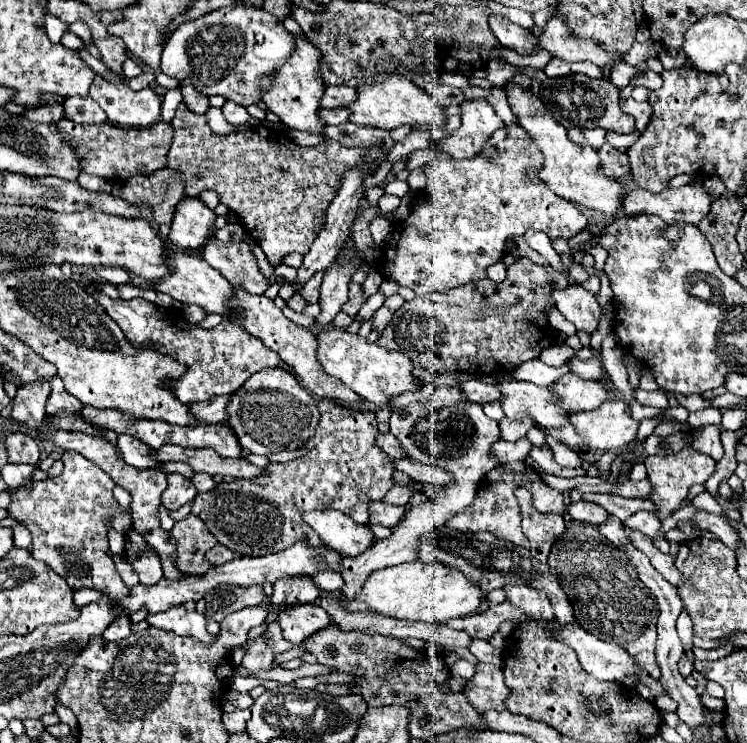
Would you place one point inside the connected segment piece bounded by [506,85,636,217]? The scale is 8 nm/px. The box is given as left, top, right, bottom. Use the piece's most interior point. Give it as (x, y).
(572, 171)

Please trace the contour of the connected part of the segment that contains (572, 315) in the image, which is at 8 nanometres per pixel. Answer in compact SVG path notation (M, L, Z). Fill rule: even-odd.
M570 285L568 289L552 291L552 297L556 301L558 311L570 323L574 323L578 331L592 335L598 329L600 305L590 291L582 289L580 285Z

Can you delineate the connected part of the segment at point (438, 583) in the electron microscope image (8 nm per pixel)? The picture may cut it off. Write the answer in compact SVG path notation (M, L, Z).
M416 559L412 563L402 563L396 567L374 571L356 599L366 601L374 611L388 617L438 623L448 621L452 617L474 615L482 603L482 591L458 569L452 569L438 561L424 563Z

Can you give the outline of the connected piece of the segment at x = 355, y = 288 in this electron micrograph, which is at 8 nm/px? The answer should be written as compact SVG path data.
M350 283L348 303L342 307L342 311L344 311L344 313L348 313L350 317L354 317L354 315L360 311L360 307L364 305L364 301L366 301L366 297L364 297L362 287L360 287L360 285L356 285L356 283Z

